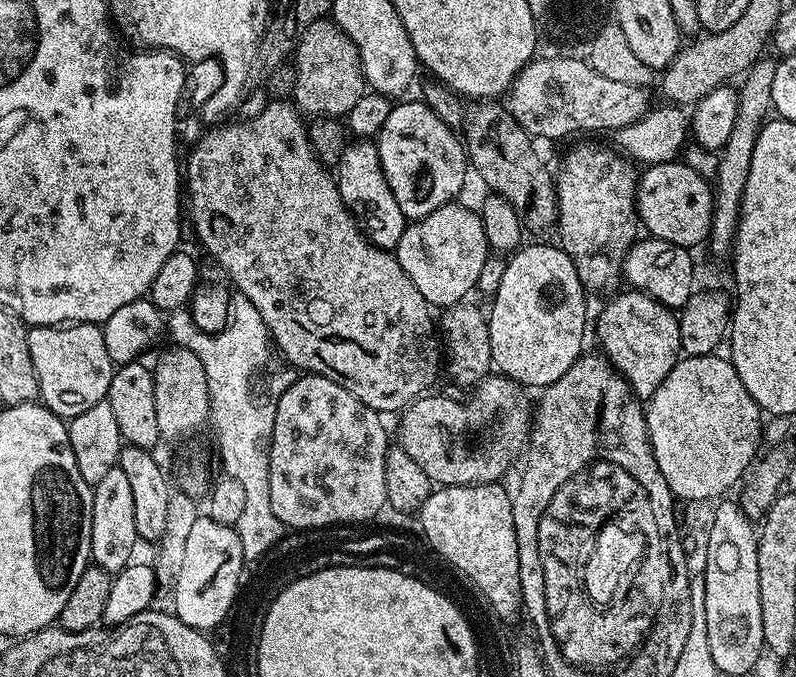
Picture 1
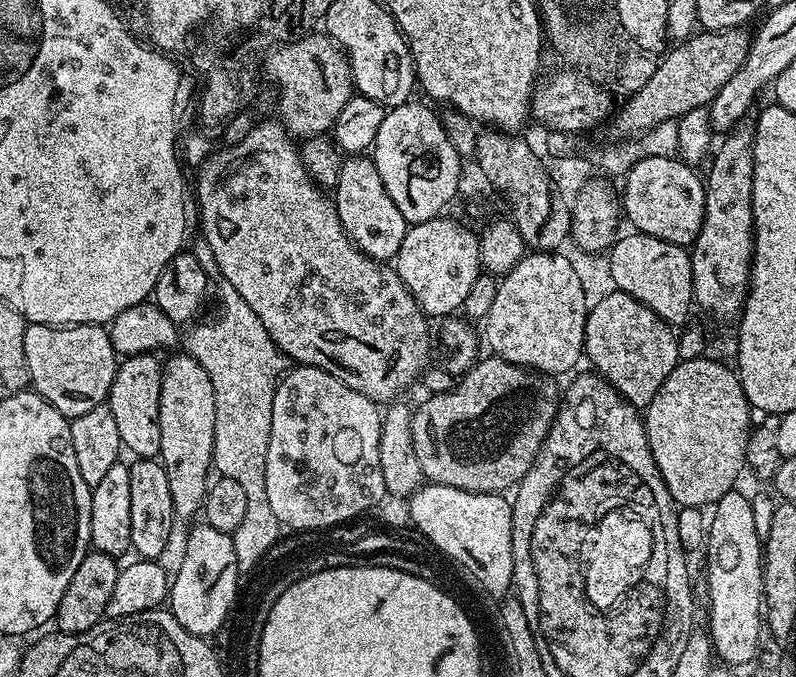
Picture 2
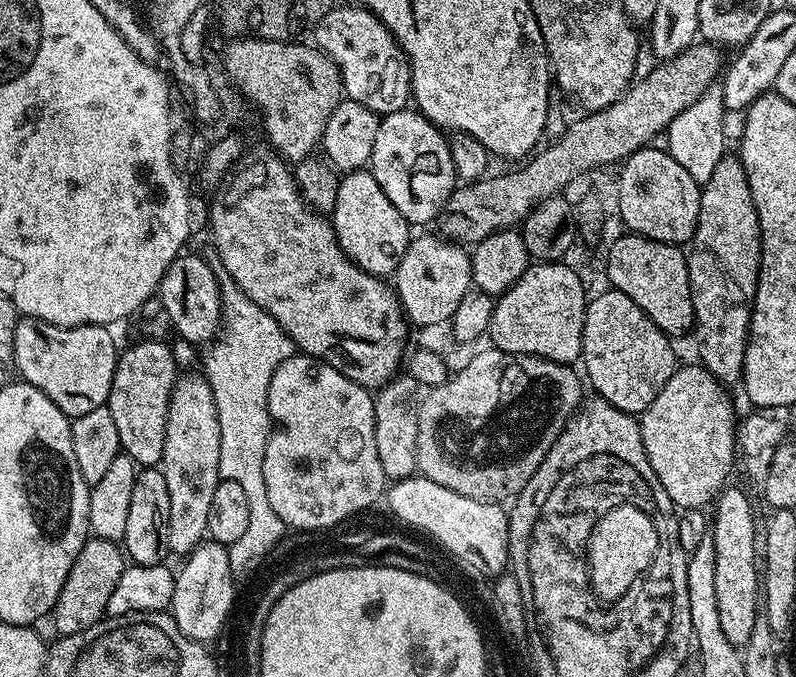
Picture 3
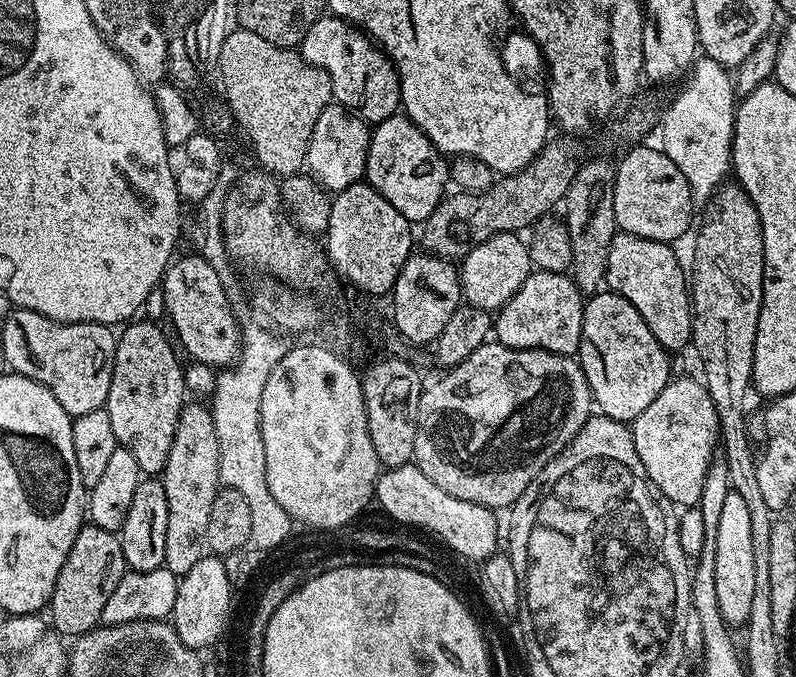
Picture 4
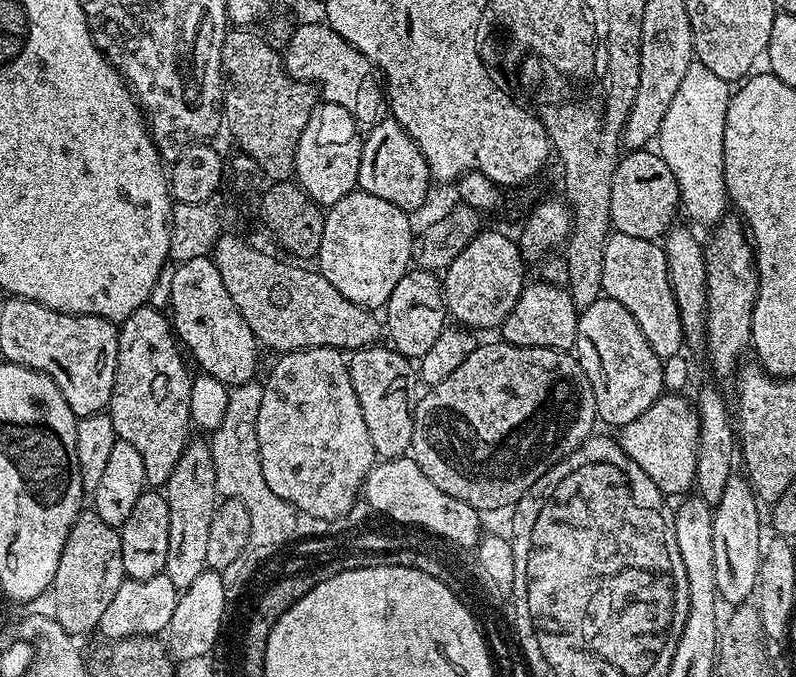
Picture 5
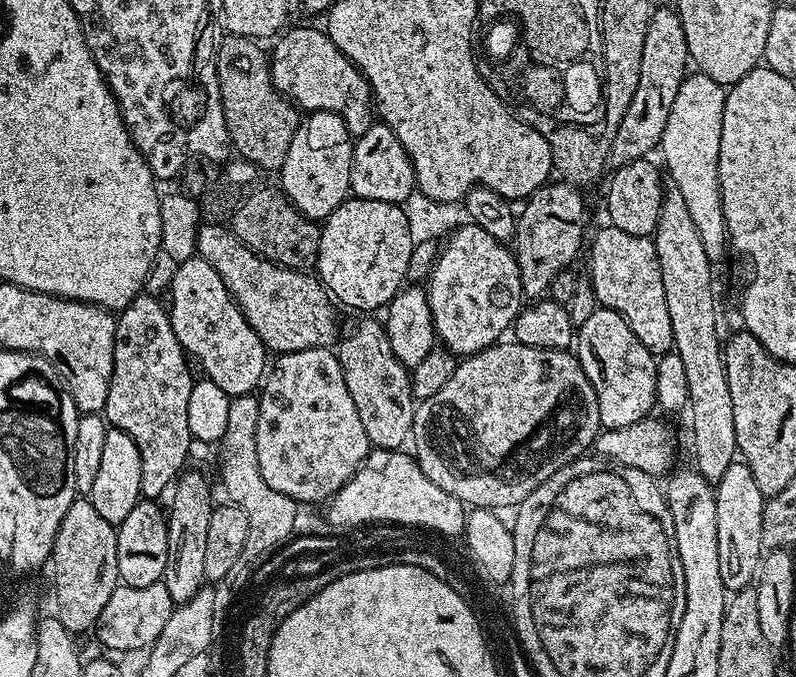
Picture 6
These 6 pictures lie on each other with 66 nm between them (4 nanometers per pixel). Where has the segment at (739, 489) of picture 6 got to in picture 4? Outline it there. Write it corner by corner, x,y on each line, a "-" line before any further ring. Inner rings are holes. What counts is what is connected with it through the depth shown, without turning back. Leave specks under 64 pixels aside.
736,492
726,494
726,502
722,502
722,514
718,518
718,550
714,554
715,593
718,594
718,609
729,626
747,625
750,618
750,606
754,602
754,553
753,539
750,530
750,515
745,499

